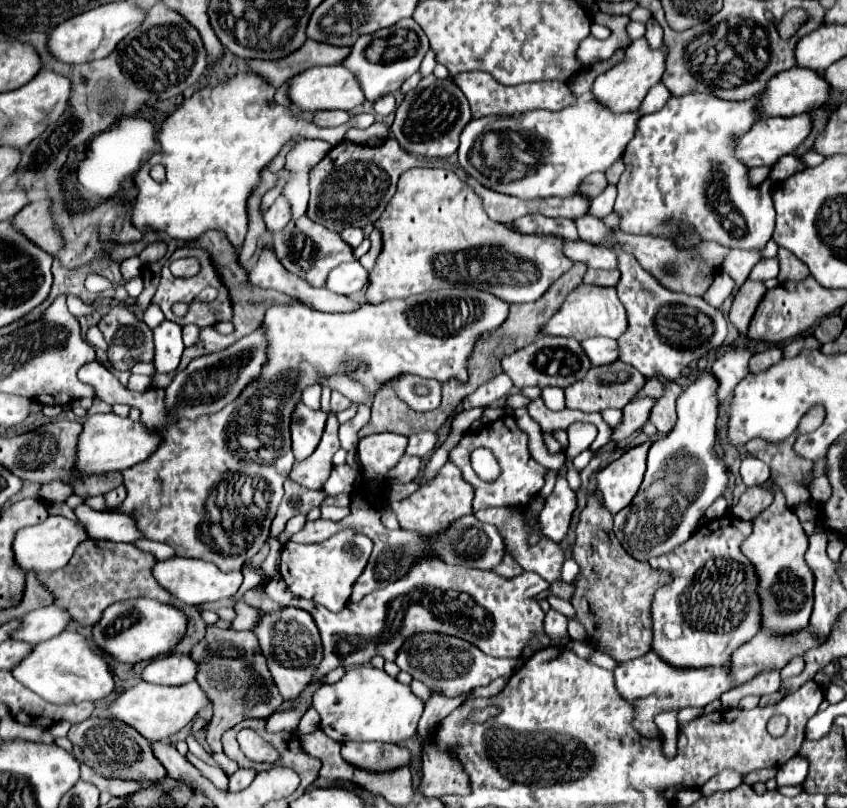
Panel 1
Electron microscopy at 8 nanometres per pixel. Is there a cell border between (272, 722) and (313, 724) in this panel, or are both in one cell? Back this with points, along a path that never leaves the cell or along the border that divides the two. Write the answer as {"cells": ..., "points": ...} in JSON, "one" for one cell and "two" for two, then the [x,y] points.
{"cells":"two","points":[[299,732],[298,724],[302,716],[310,708],[310,706]]}

